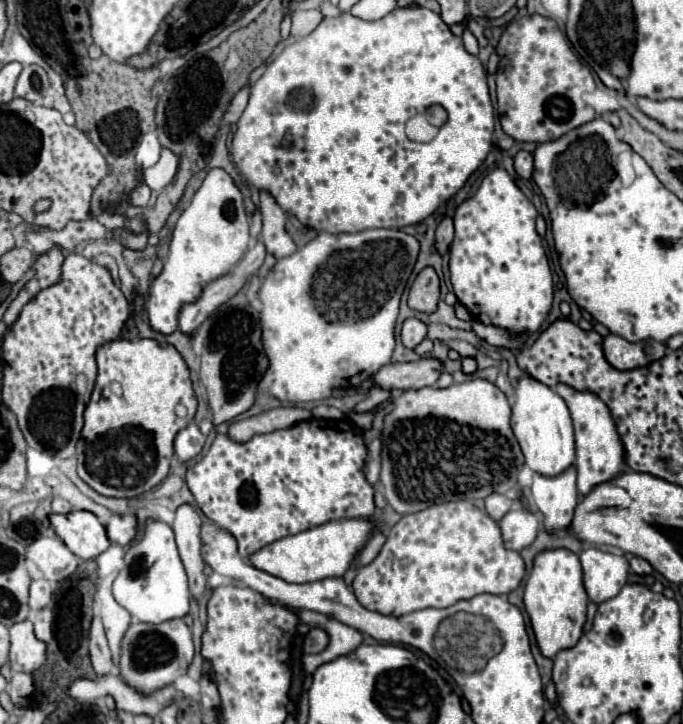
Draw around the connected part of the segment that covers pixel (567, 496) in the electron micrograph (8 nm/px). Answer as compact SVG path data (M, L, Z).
M570 466L556 476L534 474L532 498L544 516L548 530L566 530L578 504L576 468Z

